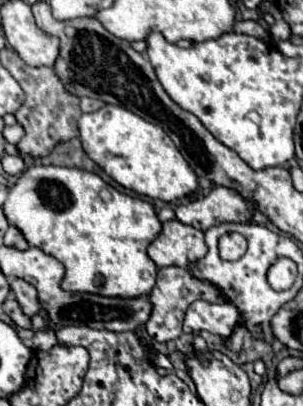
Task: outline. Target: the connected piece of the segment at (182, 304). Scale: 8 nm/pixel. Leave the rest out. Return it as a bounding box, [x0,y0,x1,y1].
[145,267,223,341]

